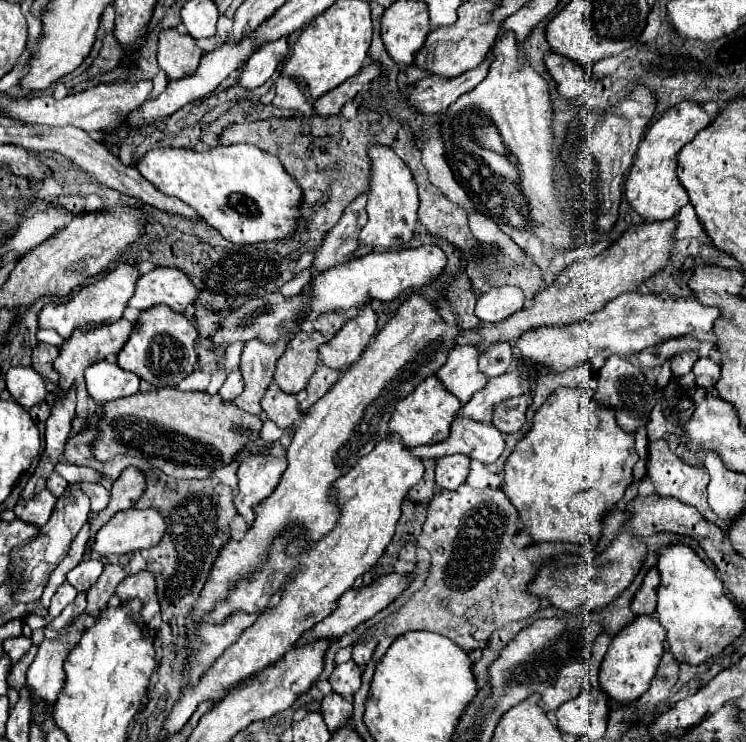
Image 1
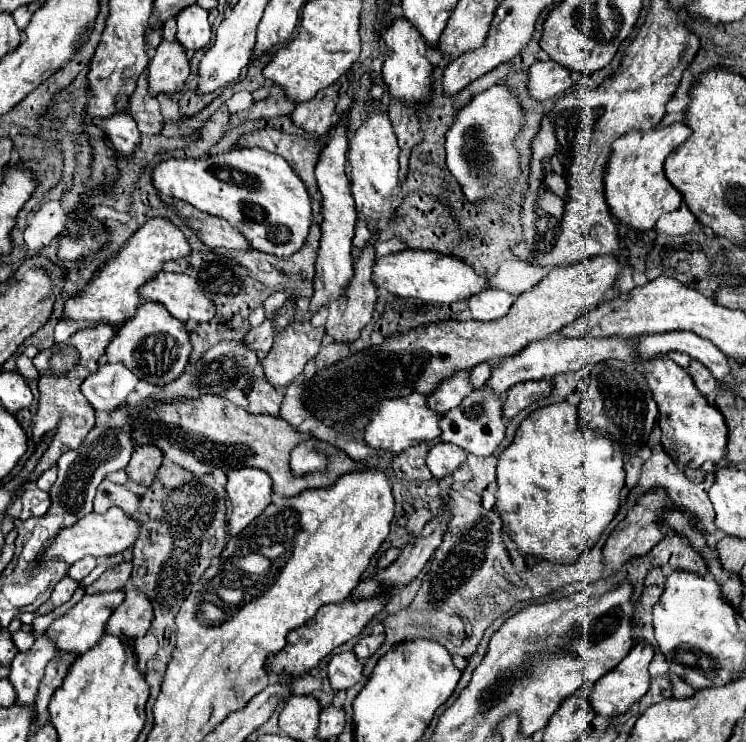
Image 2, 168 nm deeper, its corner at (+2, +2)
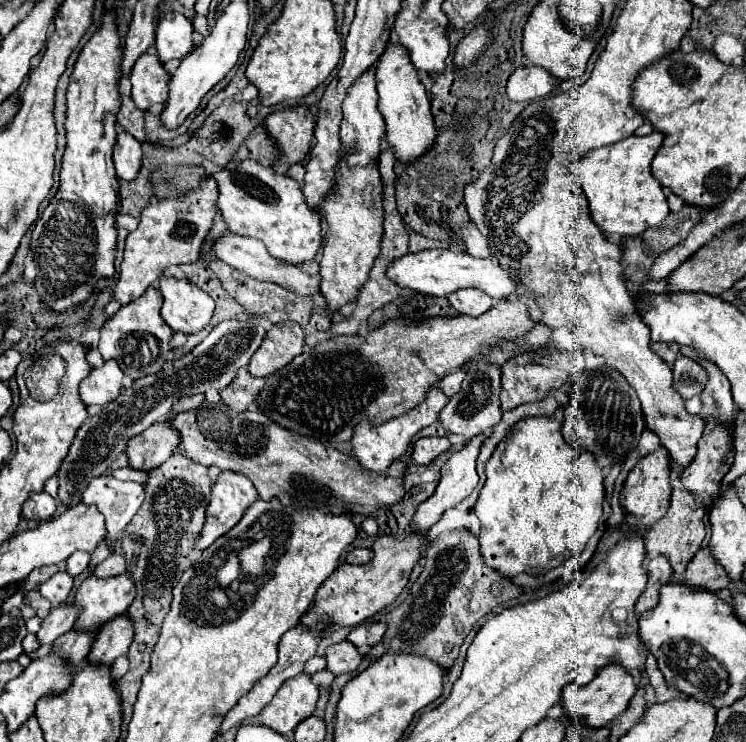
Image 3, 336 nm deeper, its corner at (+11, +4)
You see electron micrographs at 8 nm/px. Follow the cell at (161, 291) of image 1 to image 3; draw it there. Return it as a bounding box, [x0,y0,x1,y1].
[160,277,214,335]

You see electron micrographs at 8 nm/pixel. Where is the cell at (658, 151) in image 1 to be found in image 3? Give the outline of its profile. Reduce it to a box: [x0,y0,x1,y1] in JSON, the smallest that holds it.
[572,131,670,237]

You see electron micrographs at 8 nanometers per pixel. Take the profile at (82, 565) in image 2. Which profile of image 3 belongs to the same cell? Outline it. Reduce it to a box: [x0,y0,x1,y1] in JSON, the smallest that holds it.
[66,551,90,577]

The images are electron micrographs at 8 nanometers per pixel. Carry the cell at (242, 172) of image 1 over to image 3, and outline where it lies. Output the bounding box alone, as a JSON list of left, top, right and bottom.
[214,161,322,265]

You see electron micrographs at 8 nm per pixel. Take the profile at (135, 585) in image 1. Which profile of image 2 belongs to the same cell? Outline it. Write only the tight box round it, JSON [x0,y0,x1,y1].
[105,589,153,643]

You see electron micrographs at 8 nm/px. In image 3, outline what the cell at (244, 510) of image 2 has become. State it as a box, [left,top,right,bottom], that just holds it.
[196,471,258,551]

